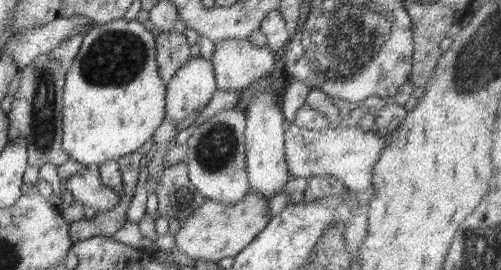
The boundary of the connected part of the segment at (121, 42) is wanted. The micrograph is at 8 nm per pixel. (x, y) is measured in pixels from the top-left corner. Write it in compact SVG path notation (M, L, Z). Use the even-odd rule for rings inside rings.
M125 19L111 21L109 24L94 24L91 30L85 34L83 44L77 57L74 58L72 65L67 68L63 95L62 108L62 125L63 140L62 148L67 152L69 158L73 161L80 162L81 165L100 165L105 161L119 159L123 156L140 151L144 144L154 137L155 131L159 125L166 119L166 84L162 82L155 64L156 48L155 48L156 32L148 25L139 21L129 21Z

